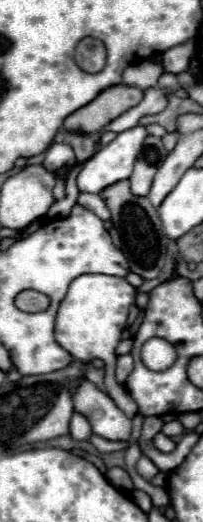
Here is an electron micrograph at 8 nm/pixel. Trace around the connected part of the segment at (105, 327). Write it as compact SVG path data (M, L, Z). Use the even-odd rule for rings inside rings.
M79 275L71 281L65 299L61 301L55 317L55 341L73 357L73 361L91 361L103 359L107 367L109 381L109 397L117 403L117 407L133 419L139 409L131 395L117 385L115 381L115 347L121 339L121 331L127 323L129 307L135 303L135 287L131 287L123 277L113 275Z

